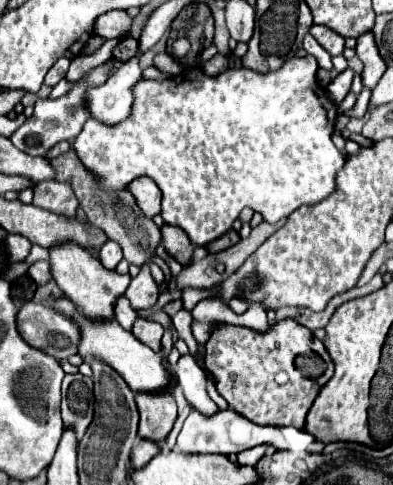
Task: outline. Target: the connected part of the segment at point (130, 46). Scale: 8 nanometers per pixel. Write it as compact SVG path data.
M128 36L128 38L120 40L120 44L116 44L116 48L112 50L112 58L122 62L122 60L132 58L132 54L136 54L136 52L138 52L138 42L132 36Z

